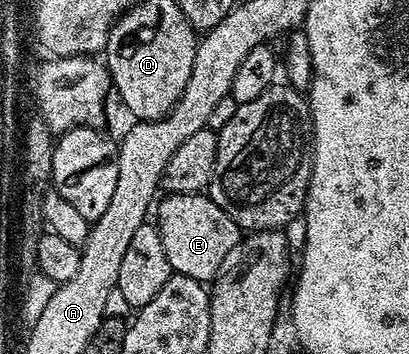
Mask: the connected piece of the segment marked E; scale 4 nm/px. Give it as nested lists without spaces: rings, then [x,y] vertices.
[[[206,194],[165,195],[159,201],[160,220],[158,227],[166,258],[173,273],[189,276],[201,282],[215,281],[218,273],[225,267],[230,250],[234,250],[242,239],[242,229]]]

